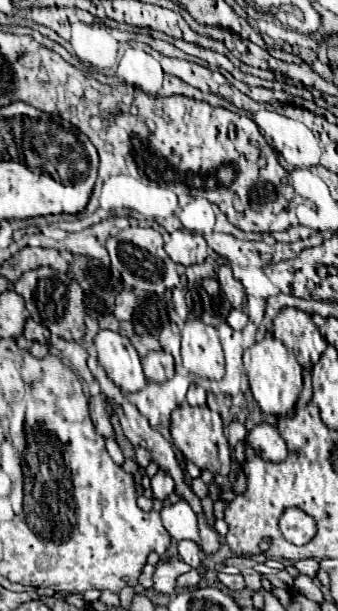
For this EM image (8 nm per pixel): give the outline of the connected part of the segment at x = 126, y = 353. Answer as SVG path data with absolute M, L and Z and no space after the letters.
M100 331L94 337L94 347L98 351L98 363L106 369L108 377L122 389L122 393L134 393L146 387L148 381L142 373L140 357L126 335Z

